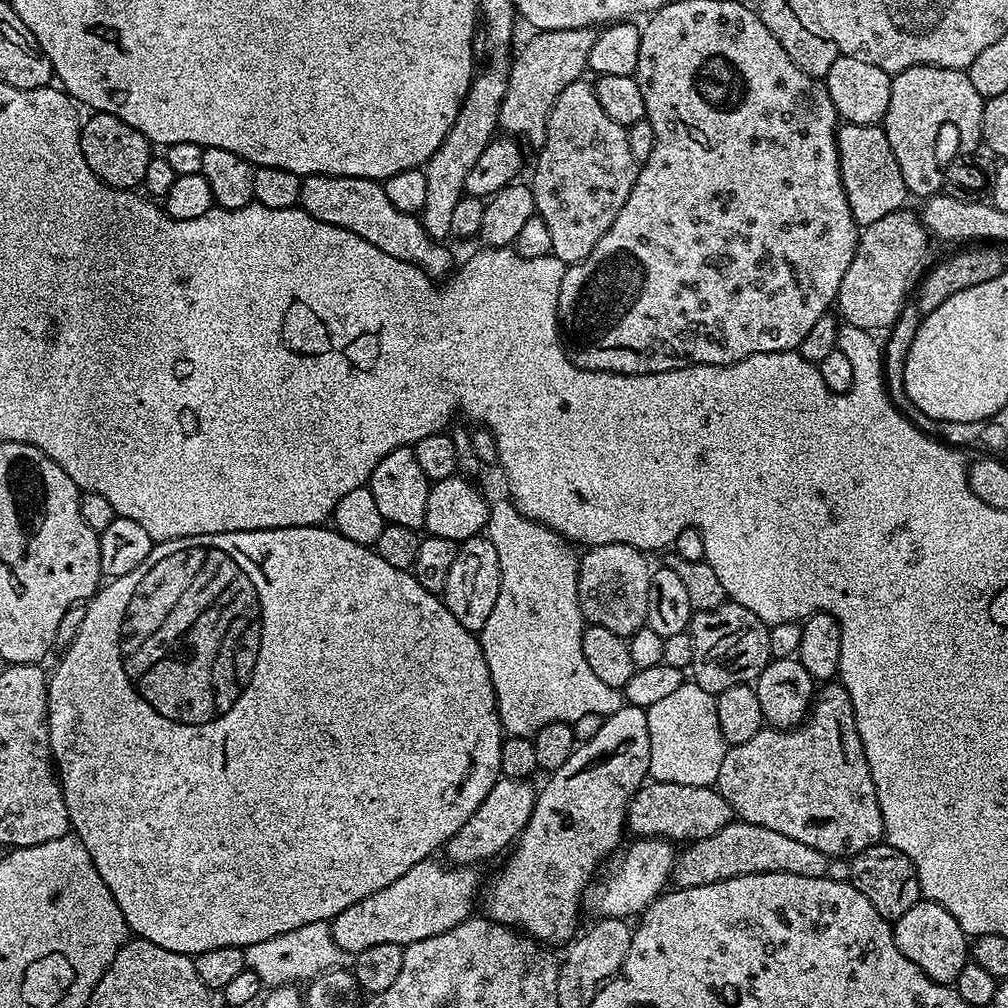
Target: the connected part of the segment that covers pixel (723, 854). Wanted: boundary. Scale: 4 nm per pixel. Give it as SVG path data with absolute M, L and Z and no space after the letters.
M737 819L727 824L718 834L710 834L710 838L691 841L685 852L677 855L672 867L671 883L676 888L693 888L694 886L710 886L714 882L722 882L726 878L738 878L746 874L798 874L798 878L822 878L828 876L830 857L822 854L822 850L814 850L814 846L805 846L787 834L778 834L778 830L766 830L766 826L754 826L745 820Z

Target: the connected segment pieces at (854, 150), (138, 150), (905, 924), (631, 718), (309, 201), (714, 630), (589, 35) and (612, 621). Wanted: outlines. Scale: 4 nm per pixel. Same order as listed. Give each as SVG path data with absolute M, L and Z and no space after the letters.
M841 123L836 134L836 145L844 189L857 225L873 224L878 222L878 218L886 218L886 214L905 207L904 199L909 199L910 193L906 182L902 182L898 158L894 158L894 150L890 150L890 138L886 138L880 124Z
M93 111L92 116L80 126L80 145L82 158L86 158L86 166L94 170L94 174L112 188L136 190L143 185L146 178L146 166L154 155L153 145L134 126L126 126L122 118L114 118L114 114Z
M920 899L902 918L892 924L894 942L918 970L922 970L934 982L955 985L958 974L962 974L962 966L970 960L970 940L965 936L962 926L954 922L954 914L950 910L942 910L932 900Z
M625 706L605 716L602 726L598 726L598 734L589 740L579 741L570 758L566 758L566 762L562 762L562 766L547 777L544 789L541 787L537 791L530 822L511 849L508 869L489 884L487 881L483 889L483 915L496 924L507 924L517 929L537 942L571 941L578 932L576 919L580 916L580 899L583 896L585 899L593 883L592 875L603 866L604 859L621 847L620 839L626 836L628 803L649 779L649 766L650 726L647 711Z
M305 176L300 182L299 207L322 222L350 230L358 234L358 238L366 238L370 246L378 246L378 250L382 250L382 254L390 254L390 258L410 262L425 272L444 272L444 268L453 271L448 264L448 257L454 254L453 249L432 240L419 215L393 206L379 180L357 176Z
M725 602L714 610L702 610L692 617L690 631L694 642L694 662L690 669L691 679L702 690L719 694L730 686L752 684L772 661L769 625L746 610L746 606Z
M579 28L578 30L550 30L549 32L536 32L515 53L512 69L508 75L506 98L502 98L500 111L499 131L521 141L529 140L533 146L544 143L544 131L550 118L550 110L554 110L554 102L558 102L558 94L570 86L570 82L581 79L589 71L588 59L590 49L594 46L598 35L596 28Z
M594 544L585 552L578 560L578 602L585 621L625 638L634 635L648 622L646 602L652 572L647 555L629 544Z

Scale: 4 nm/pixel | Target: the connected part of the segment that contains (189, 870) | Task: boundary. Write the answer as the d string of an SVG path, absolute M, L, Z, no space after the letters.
M313 526L313 527L311 527L311 528L267 528L267 529L266 529L266 530L254 530L254 531L253 531L253 532L219 532L219 533L218 533L218 534L198 534L198 535L197 535L197 536L187 536L187 537L186 537L186 538L174 538L174 539L173 539L173 540L162 540L162 541L159 541L159 542L156 542L156 543L153 543L153 545L152 545L152 549L151 549L151 550L150 550L150 554L146 554L146 562L142 562L142 566L138 566L138 567L137 567L137 568L135 568L135 570L130 570L130 574L122 574L122 578L118 578L118 579L117 579L117 580L113 580L113 579L109 579L109 580L108 580L108 581L107 581L107 583L105 583L105 584L104 584L104 585L103 585L103 587L101 587L101 588L100 588L100 589L99 589L99 591L97 591L97 593L96 593L96 595L95 595L95 596L93 596L93 597L92 597L92 599L91 599L91 600L89 600L89 601L87 601L87 606L88 606L88 609L87 609L87 610L86 610L86 618L82 618L82 630L78 630L78 634L77 634L77 635L76 635L76 637L75 637L75 638L74 638L74 642L73 642L73 643L72 643L72 644L71 644L71 645L70 645L70 647L68 647L68 648L66 648L66 649L63 649L63 652L62 652L62 655L61 655L61 656L64 656L64 657L62 657L62 658L61 658L61 660L60 660L60 661L58 661L58 662L57 662L57 664L56 664L56 669L54 669L54 670L53 670L53 672L50 672L50 675L49 675L49 676L48 676L48 733L49 733L49 734L50 734L50 746L51 746L51 747L52 747L52 758L53 758L53 761L54 761L54 768L55 768L55 771L56 771L56 772L57 772L57 773L58 773L58 779L59 779L59 782L60 782L60 789L61 789L61 790L62 790L62 794L63 794L63 795L64 795L64 801L65 801L65 802L66 802L66 810L67 810L67 811L68 811L68 823L69 823L69 825L70 825L70 828L71 828L71 831L72 831L72 832L73 832L73 833L74 833L74 834L75 834L75 836L77 836L77 838L79 838L79 839L80 839L80 841L81 841L81 842L82 842L82 846L86 846L86 854L90 854L90 862L94 862L94 870L98 870L98 874L102 874L102 882L106 882L106 886L107 886L107 887L108 887L108 889L109 889L109 890L110 890L110 894L114 894L114 902L118 902L118 910L122 910L122 918L126 918L126 922L127 922L127 923L128 923L128 931L129 931L129 933L131 933L131 935L132 935L132 936L133 936L133 937L136 937L136 938L139 938L139 939L142 939L142 940L149 940L149 941L150 941L150 942L154 942L154 946L162 946L162 950L174 950L174 951L175 951L175 952L181 952L181 953L182 953L182 954L186 954L186 955L187 955L187 956L190 956L190 957L193 957L193 958L195 958L195 956L197 956L197 955L198 955L198 954L202 954L202 953L203 953L203 952L205 952L205 951L206 951L206 950L218 950L218 946L234 946L234 947L235 947L235 948L242 948L242 949L246 949L246 948L249 948L249 947L250 947L250 945L252 945L252 944L253 944L253 943L254 943L254 942L266 942L266 938L274 938L274 934L286 934L286 933L287 933L287 932L289 932L289 931L290 931L290 930L298 930L298 926L310 926L310 922L322 922L322 921L323 921L323 920L327 920L327 921L329 921L329 922L331 922L331 921L332 921L332 920L333 920L333 919L334 919L334 917L336 917L336 916L337 916L337 915L338 915L338 914L342 914L342 910L346 910L346 906L354 906L354 902L362 902L362 898L366 898L366 897L367 897L367 896L369 896L369 895L370 895L370 894L374 894L374 890L382 890L382 886L390 886L390 882L398 882L398 878L402 878L402 874L406 874L406 870L410 870L410 866L414 866L414 865L415 865L415 864L417 864L417 863L418 863L418 862L422 862L422 861L423 861L423 860L426 860L426 859L429 859L429 857L431 857L431 856L432 856L432 855L433 855L433 854L436 854L436 851L438 851L438 850L439 850L439 848L440 848L440 851L441 851L441 849L443 849L443 848L444 848L444 847L445 847L445 845L447 845L447 843L448 843L448 840L449 840L449 839L450 839L450 838L451 838L451 836L453 836L453 835L454 835L454 834L458 834L458 830L462 830L462 826L466 826L466 822L467 822L467 821L468 821L468 819L469 819L469 818L470 818L470 814L474 814L474 810L478 810L478 806L482 806L482 801L483 801L483 800L484 800L484 799L485 799L485 798L486 798L486 794L490 794L490 790L491 790L491 789L492 789L492 787L493 787L493 786L494 786L494 782L495 782L495 781L496 781L496 780L498 780L498 779L501 779L501 774L500 774L500 763L501 763L501 762L502 762L502 742L503 742L503 741L504 741L504 740L505 740L505 739L506 739L506 733L505 733L505 731L504 731L504 729L503 729L503 728L501 728L501 726L500 726L500 715L499 715L499 714L498 714L498 706L497 706L497 705L496 705L496 695L495 695L495 694L494 694L494 682L490 682L490 666L486 666L486 658L485 658L485 657L484 657L484 655L483 655L483 654L482 654L482 646L481 646L481 645L480 645L480 641L479 641L479 639L478 639L478 636L477 636L477 633L475 633L475 632L471 632L471 631L470 631L470 630L466 630L466 626L462 626L462 622L458 622L458 618L454 618L454 614L450 614L450 610L449 610L449 609L448 609L448 607L446 607L446 606L445 606L445 605L444 605L444 602L443 602L443 599L441 599L441 597L440 597L440 596L439 596L439 595L437 595L437 593L434 593L434 592L428 592L428 591L427 591L427 590L425 590L425 589L424 589L424 588L423 588L423 586L421 586L421 584L420 584L420 583L419 583L419 582L418 582L418 581L416 581L416 579L415 579L415 578L413 578L413 577L412 577L412 574L411 574L411 571L408 571L408 570L405 570L405 569L403 569L403 568L399 568L399 567L398 567L398 566L389 566L389 565L388 565L388 563L387 563L387 562L386 562L386 561L384 561L384 559L382 559L382 558L378 558L378 554L377 554L377 553L376 553L376 551L375 551L375 550L373 550L373 549L372 549L372 548L371 548L371 547L368 547L368 546L366 546L366 545L359 545L359 544L357 544L357 543L356 543L356 542L352 542L352 541L350 541L350 539L349 539L349 538L344 538L344 537L343 537L343 536L342 536L342 534L341 534L341 533L340 533L340 532L337 532L337 531L336 531L336 529L335 529L335 528L334 528L334 527L332 527L332 526Z

